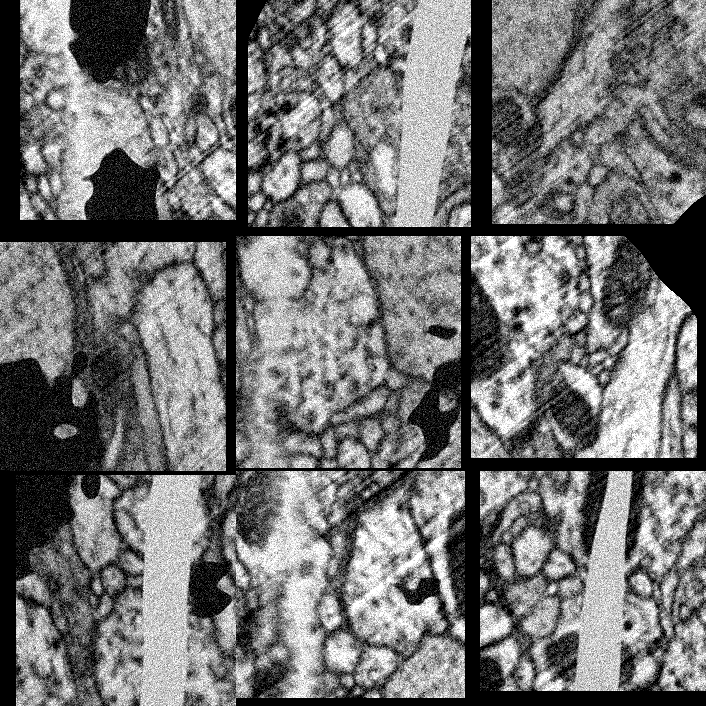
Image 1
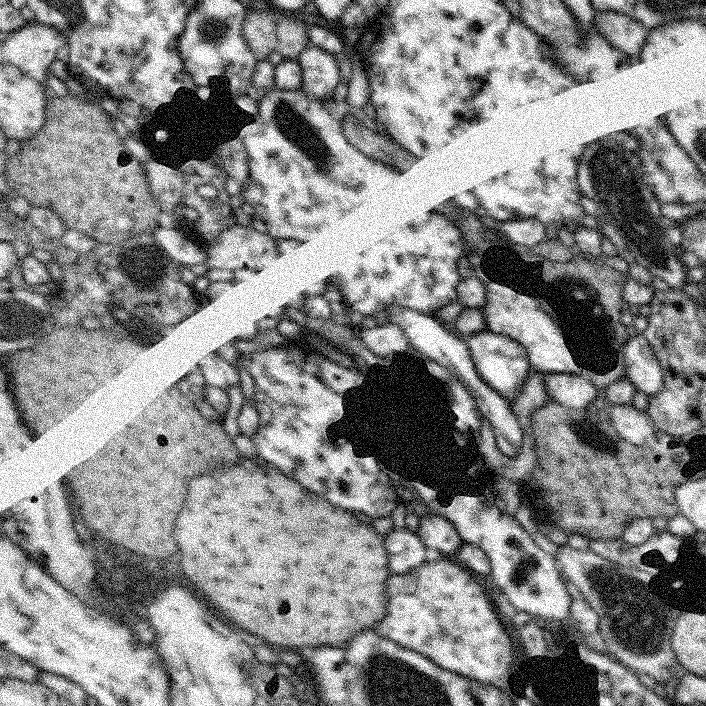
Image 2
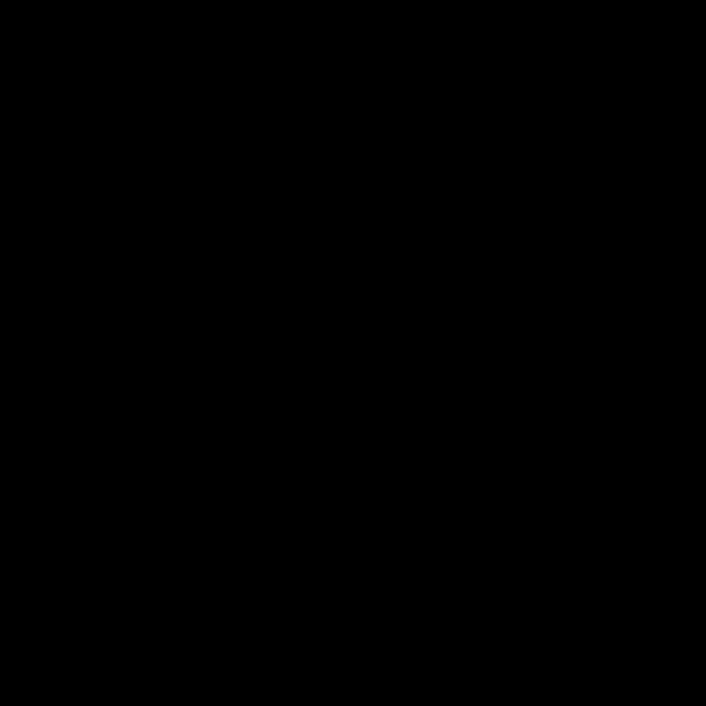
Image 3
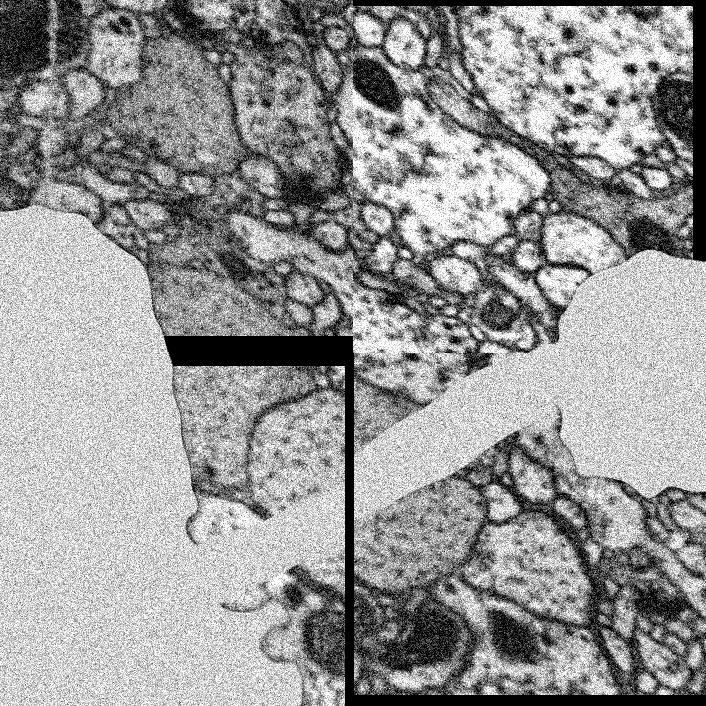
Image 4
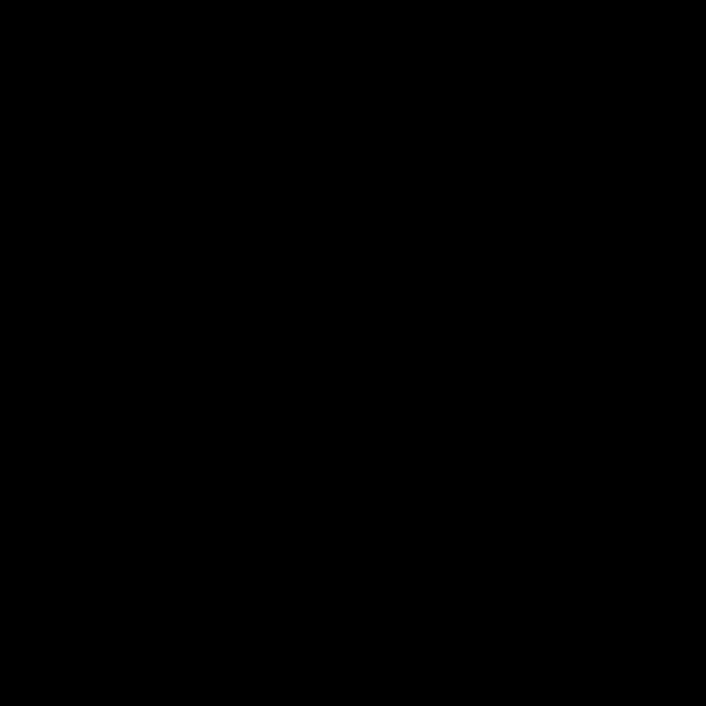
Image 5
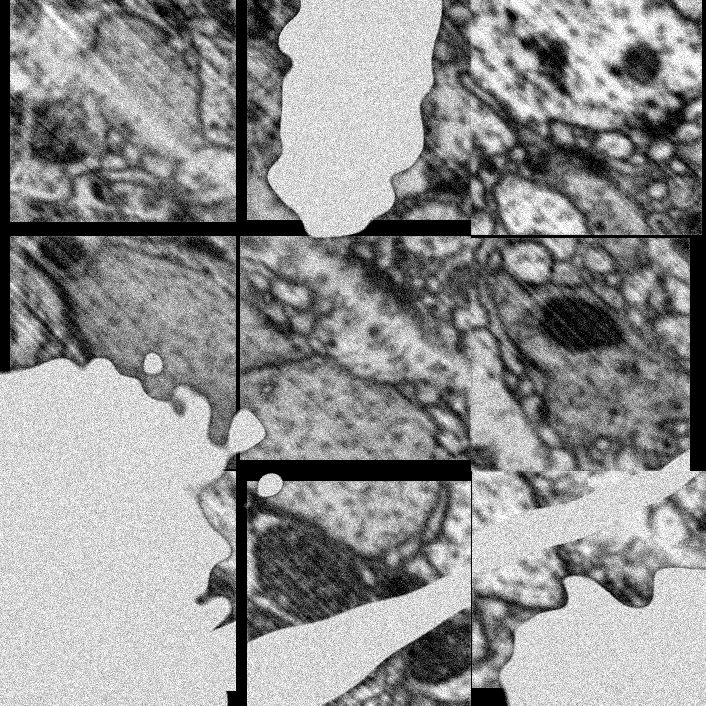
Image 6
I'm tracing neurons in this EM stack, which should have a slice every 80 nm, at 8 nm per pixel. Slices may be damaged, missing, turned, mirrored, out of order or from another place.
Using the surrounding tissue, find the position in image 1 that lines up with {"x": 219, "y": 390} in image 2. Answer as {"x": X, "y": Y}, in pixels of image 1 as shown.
{"x": 368, "y": 441}

